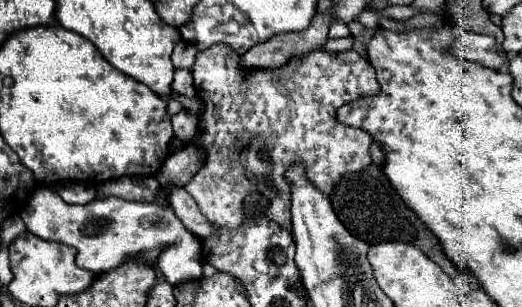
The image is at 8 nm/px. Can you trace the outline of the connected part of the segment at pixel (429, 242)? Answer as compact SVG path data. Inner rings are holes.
M371 164L365 170L357 174L347 174L333 190L331 194L331 204L343 226L355 236L361 238L363 242L369 244L379 244L379 242L411 242L419 250L423 250L427 256L433 258L443 270L447 270L449 276L453 276L451 260L445 256L439 240L431 234L427 226L415 216L415 212L403 202L403 198L397 194L397 190L387 182L387 176L383 174L383 166Z

